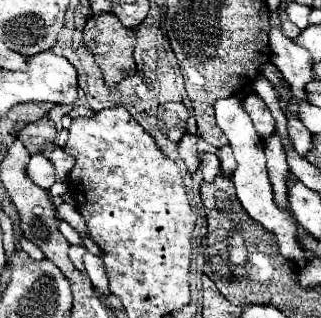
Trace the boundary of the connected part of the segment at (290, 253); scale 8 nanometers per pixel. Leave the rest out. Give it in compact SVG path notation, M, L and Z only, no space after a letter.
M245 92L233 94L229 98L217 100L215 104L215 118L217 124L221 126L221 130L225 132L225 136L229 138L229 146L233 148L235 160L237 160L237 170L231 174L231 180L235 184L235 192L237 198L241 202L241 206L245 208L245 212L257 220L259 224L263 224L267 230L271 230L277 236L277 244L279 250L285 258L293 260L297 266L305 266L305 258L303 258L303 250L297 246L297 222L293 220L289 210L279 210L273 202L273 192L271 192L271 182L267 178L266 156L264 152L263 140L257 136L247 112L241 108L241 100L243 100Z

